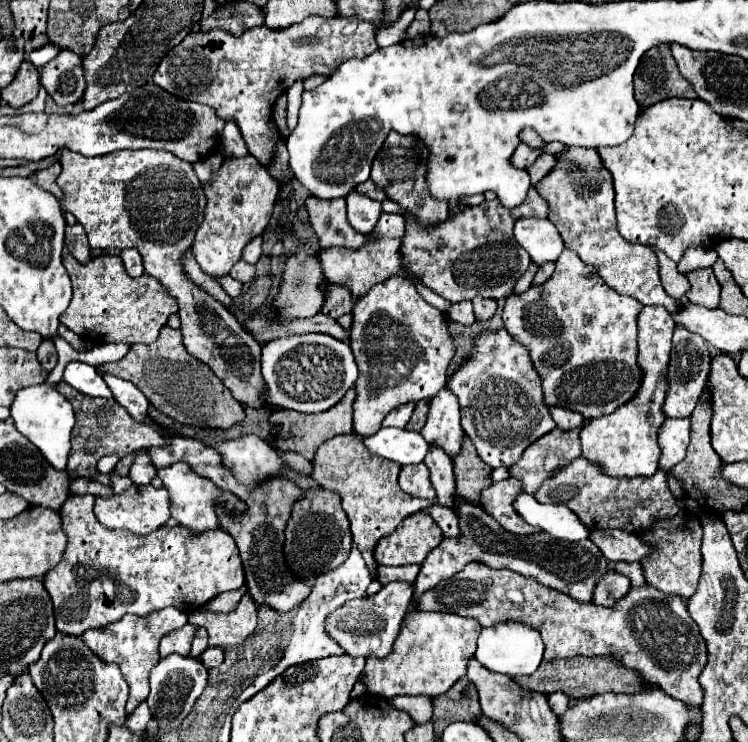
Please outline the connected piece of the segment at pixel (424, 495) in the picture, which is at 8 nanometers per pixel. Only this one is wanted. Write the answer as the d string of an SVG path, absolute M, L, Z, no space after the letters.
M425 463L401 467L399 487L401 487L405 493L409 493L411 497L435 501L435 489L433 489L433 485L431 485L431 481L429 481L429 469L425 467Z

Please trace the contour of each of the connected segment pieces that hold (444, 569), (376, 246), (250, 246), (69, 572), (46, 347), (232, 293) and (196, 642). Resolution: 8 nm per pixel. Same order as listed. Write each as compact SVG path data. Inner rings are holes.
M455 497L453 511L459 519L461 535L453 539L443 539L421 563L421 571L415 581L411 611L419 611L417 601L425 591L433 589L443 579L453 577L471 561L481 561L491 569L511 569L515 573L533 577L543 585L557 589L581 603L593 601L593 591L597 583L609 571L607 559L591 539L567 543L567 541L555 541L547 533L535 533L533 537L513 537L511 533L505 533L505 529L501 529L501 525L497 525L497 521L493 521L493 517L489 517L479 505L473 505L471 501L465 501L461 497Z
M381 213L377 225L373 227L373 231L369 233L369 239L365 241L365 245L361 245L359 249L345 249L345 247L331 247L331 249L321 249L321 263L325 265L325 275L327 281L333 285L341 285L347 287L355 297L363 297L367 295L377 283L387 281L389 277L405 277L417 291L419 295L431 303L433 307L447 313L447 309L451 309L451 301L439 297L433 293L433 289L429 289L427 285L423 285L405 265L403 261L403 253L401 253L401 243L403 243L403 235L405 235L405 217L399 213Z
M263 237L251 239L251 241L245 245L245 249L243 249L243 261L255 265L255 263L259 261L259 257L261 257L261 251L263 251Z
M69 495L65 505L61 507L63 531L67 535L67 549L59 565L51 569L43 579L43 585L51 595L55 607L57 631L65 635L81 635L87 629L109 625L127 613L149 615L163 607L177 607L183 613L191 613L203 607L219 593L239 589L245 583L245 573L237 545L227 531L219 529L219 531L201 533L201 537L189 537L189 533L185 533L185 529L179 529L177 525L173 529L159 527L157 531L145 537L137 537L137 535L127 535L121 529L119 531L105 529L97 521L93 505L95 505L95 495L83 495L83 497Z
M43 339L43 343L37 349L37 359L43 365L45 371L53 371L57 365L57 351L51 339Z
M221 275L221 277L217 277L217 281L219 281L219 285L229 293L229 297L237 297L237 295L241 295L241 283L239 281L235 281L231 275Z
M197 629L197 637L193 639L193 645L191 645L191 657L199 657L203 651L207 649L207 633L205 633L205 629Z

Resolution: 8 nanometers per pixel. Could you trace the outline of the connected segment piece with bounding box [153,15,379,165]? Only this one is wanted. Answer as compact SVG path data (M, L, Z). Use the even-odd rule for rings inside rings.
M313 15L287 29L269 29L265 25L253 27L253 29L245 31L241 37L229 35L225 31L207 31L207 33L197 31L197 33L189 33L179 45L175 45L165 55L165 59L159 63L159 67L153 75L153 83L159 85L161 89L173 93L175 97L199 101L199 103L213 107L217 111L217 115L223 117L225 121L235 119L245 143L249 147L249 153L253 157L257 157L263 165L267 165L275 153L275 133L269 133L267 123L271 119L271 109L273 109L273 103L277 101L277 97L299 79L305 81L311 75L327 77L343 61L353 59L353 57L357 57L357 59L367 57L375 49L379 49L379 45L373 37L373 25L359 21L355 17L331 17L329 19L329 17Z

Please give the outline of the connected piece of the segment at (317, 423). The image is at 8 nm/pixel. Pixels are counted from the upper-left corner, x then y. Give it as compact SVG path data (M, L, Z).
M353 387L353 389L349 389L349 393L345 393L345 397L337 405L333 405L333 409L327 409L321 413L307 415L307 413L297 413L297 411L273 411L271 425L275 425L275 423L283 425L281 433L277 433L277 437L275 437L275 445L279 449L293 449L293 451L301 453L303 457L313 459L319 445L333 439L335 435L353 431L353 401L355 401L355 397L357 397L357 391Z

